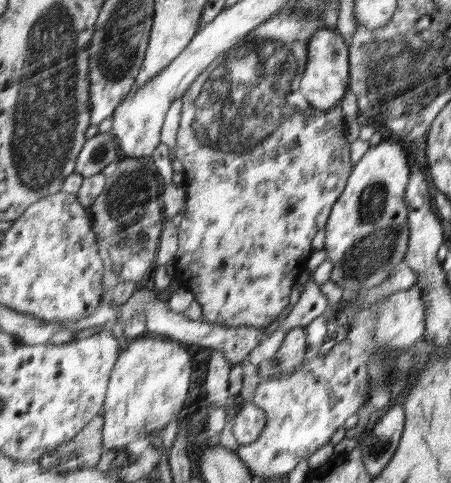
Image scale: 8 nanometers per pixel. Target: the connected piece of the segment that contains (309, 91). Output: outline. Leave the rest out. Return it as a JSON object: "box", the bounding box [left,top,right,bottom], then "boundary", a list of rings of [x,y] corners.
{"box":[299,28,350,112],"boundary":[[[336,28],[320,29],[308,43],[308,62],[300,78],[299,90],[318,112],[331,111],[343,101],[350,86],[350,46]]]}

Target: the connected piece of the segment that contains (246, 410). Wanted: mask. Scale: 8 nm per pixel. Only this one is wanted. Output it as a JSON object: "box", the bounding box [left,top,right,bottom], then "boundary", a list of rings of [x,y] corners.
{"box":[233,403,266,445],"boundary":[[[243,403],[233,426],[238,445],[247,445],[258,440],[263,434],[266,419],[265,412],[254,403]]]}

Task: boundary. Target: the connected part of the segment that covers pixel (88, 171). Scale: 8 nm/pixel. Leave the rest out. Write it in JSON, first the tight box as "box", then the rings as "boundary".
{"box":[75,133,118,179],"boundary":[[[111,133],[98,134],[87,140],[75,164],[76,173],[84,179],[102,173],[109,164],[118,162],[116,143]]]}

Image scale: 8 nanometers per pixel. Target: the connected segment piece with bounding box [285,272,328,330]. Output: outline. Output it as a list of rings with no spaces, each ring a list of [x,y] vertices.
[[[310,272],[306,288],[286,318],[285,328],[287,330],[292,330],[297,326],[307,326],[314,318],[325,314],[328,308],[328,299],[320,291],[320,287],[315,284],[311,274],[312,272]]]

